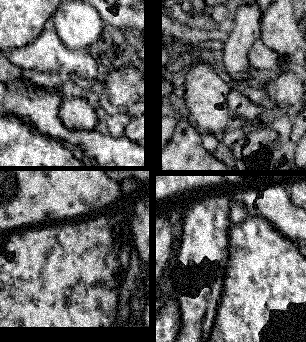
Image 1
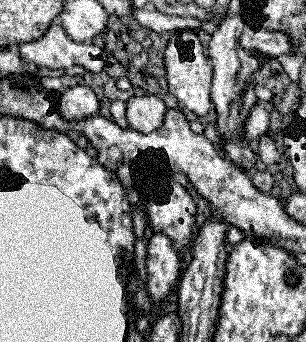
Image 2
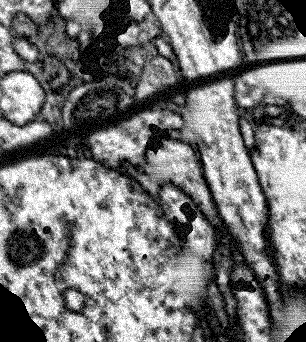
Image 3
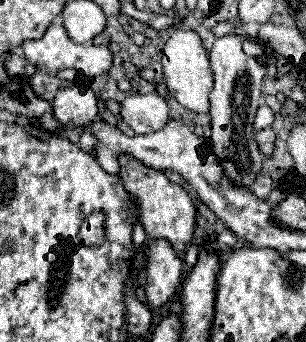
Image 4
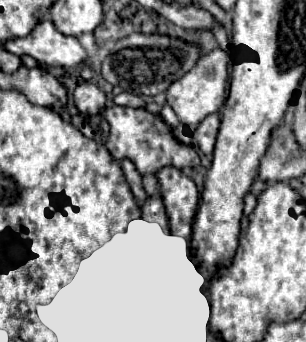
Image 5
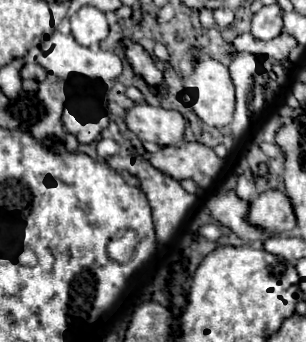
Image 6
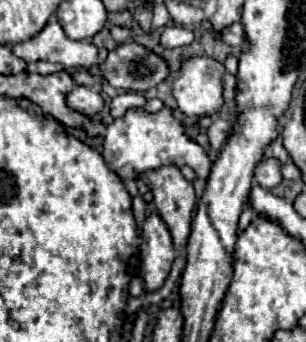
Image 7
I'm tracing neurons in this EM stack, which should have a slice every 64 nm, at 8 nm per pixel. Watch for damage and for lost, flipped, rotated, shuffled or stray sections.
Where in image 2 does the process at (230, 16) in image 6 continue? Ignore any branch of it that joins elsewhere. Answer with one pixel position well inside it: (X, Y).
(204, 0)

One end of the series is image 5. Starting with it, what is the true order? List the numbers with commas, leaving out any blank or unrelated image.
5, 3, 7, 1, 2, 4, 6

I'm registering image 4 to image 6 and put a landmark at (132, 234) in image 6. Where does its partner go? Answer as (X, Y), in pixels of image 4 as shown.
(108, 218)

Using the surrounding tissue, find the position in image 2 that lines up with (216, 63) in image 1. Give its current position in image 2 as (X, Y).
(201, 45)

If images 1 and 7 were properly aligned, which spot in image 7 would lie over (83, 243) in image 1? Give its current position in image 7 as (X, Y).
(91, 273)

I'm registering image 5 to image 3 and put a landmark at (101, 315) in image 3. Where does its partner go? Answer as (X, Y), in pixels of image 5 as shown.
(33, 278)

